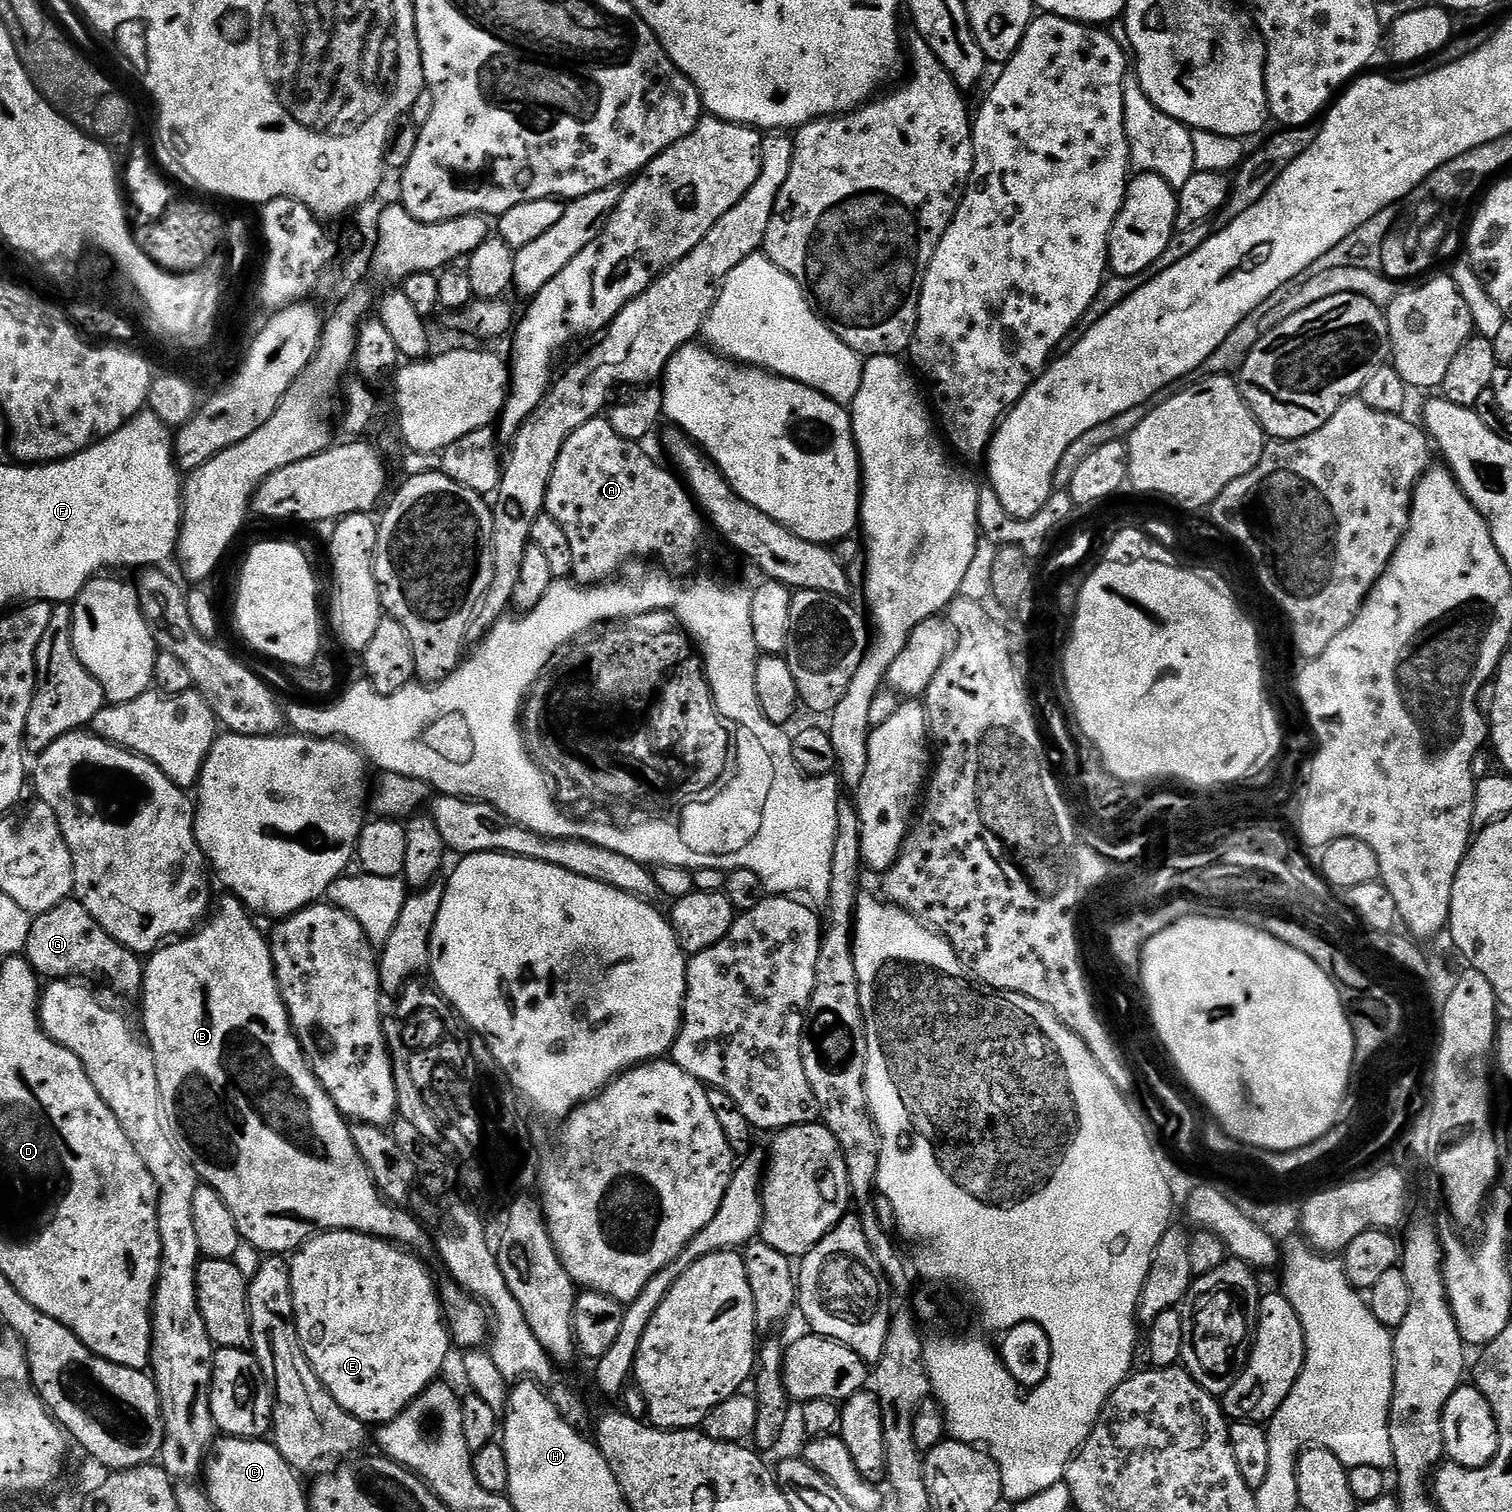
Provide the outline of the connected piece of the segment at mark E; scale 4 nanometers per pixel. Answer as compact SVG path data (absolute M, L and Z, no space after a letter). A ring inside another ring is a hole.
M337 1231L321 1232L311 1237L296 1249L290 1260L292 1305L296 1315L296 1333L300 1339L300 1345L304 1348L304 1353L314 1374L318 1374L322 1386L326 1386L326 1390L330 1390L334 1402L338 1402L338 1406L342 1406L342 1410L346 1410L351 1416L361 1420L365 1426L388 1424L394 1418L398 1418L398 1414L402 1414L402 1410L406 1410L406 1406L410 1406L410 1402L414 1398L418 1398L418 1394L422 1394L422 1390L426 1390L429 1384L439 1377L436 1375L443 1370L444 1363L448 1360L450 1337L438 1299L438 1288L434 1280L432 1284L427 1270L419 1262L421 1263L411 1251L401 1248L398 1244L392 1244L389 1240L380 1240L376 1236L367 1236L361 1232Z

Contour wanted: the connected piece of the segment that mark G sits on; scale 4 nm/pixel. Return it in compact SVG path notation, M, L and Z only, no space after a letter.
M75 898L64 900L33 919L26 959L37 977L49 981L61 978L101 980L104 984L113 984L120 992L136 993L141 991L144 983L141 957L110 938L110 934L106 934L106 930L90 918L90 910L86 910L86 906L79 904Z

